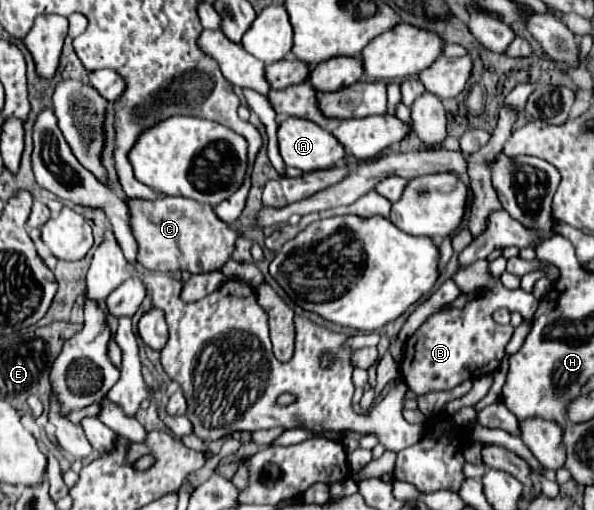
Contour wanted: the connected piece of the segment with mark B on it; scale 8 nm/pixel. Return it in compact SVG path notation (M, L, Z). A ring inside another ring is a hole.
M479 259L467 267L459 267L453 281L463 293L475 289L487 289L483 299L473 299L465 303L463 309L451 307L441 313L431 315L409 341L405 343L405 357L401 361L401 373L407 387L415 395L425 395L431 391L445 391L459 385L463 379L475 379L481 375L491 375L497 371L501 359L505 357L505 347L511 341L511 327L503 327L493 321L491 313L495 309L507 308L519 311L523 319L531 319L539 301L523 289L505 289L499 279L491 277L487 271L487 261Z

